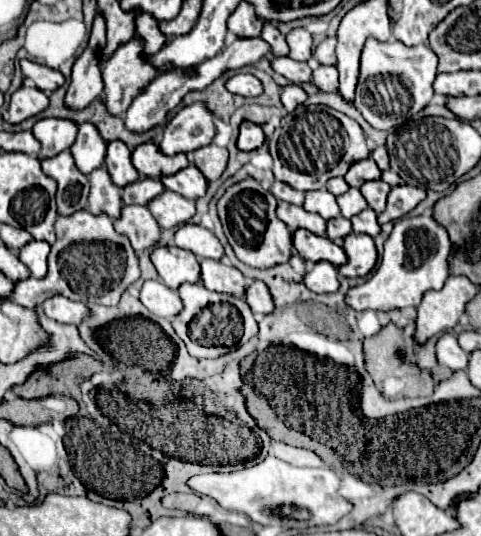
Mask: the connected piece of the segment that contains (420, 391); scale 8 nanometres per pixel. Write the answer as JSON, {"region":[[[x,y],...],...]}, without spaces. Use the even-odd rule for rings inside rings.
{"region":[[[386,325],[382,327],[374,337],[364,339],[362,351],[364,351],[364,361],[366,361],[366,371],[370,373],[370,377],[374,379],[376,389],[386,397],[386,399],[398,399],[398,397],[426,397],[432,395],[434,391],[434,379],[426,373],[420,371],[414,363],[400,363],[400,359],[396,357],[398,351],[402,351],[406,347],[404,337],[402,337],[402,329],[398,329],[396,325]]]}

